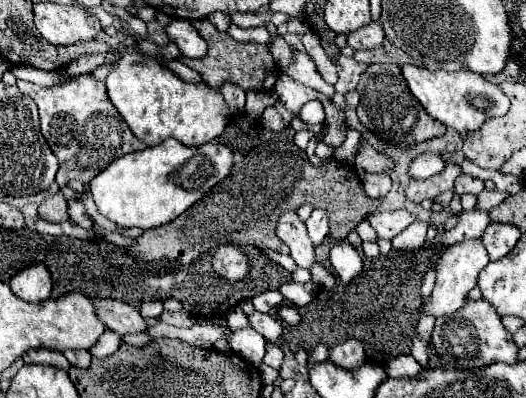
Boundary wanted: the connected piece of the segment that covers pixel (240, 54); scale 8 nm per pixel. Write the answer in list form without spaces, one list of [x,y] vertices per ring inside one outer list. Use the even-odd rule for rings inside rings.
[[[207,18],[192,21],[192,25],[208,41],[208,53],[202,59],[188,59],[184,55],[180,55],[178,59],[184,65],[188,65],[190,69],[198,71],[208,85],[218,89],[224,81],[232,81],[244,89],[254,89],[254,91],[270,91],[272,89],[272,85],[276,83],[274,77],[278,77],[278,69],[274,75],[274,59],[272,59],[272,53],[266,45],[238,43],[226,31],[218,31]]]

